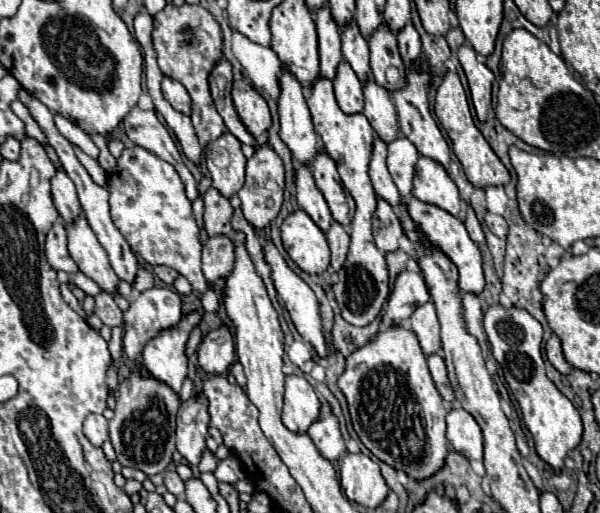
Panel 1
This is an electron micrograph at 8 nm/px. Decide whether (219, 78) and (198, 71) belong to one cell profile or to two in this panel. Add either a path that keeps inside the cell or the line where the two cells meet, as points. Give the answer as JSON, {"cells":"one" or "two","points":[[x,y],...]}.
{"cells":"two","points":[[223,56],[216,61],[212,71],[210,71],[208,83],[214,107],[216,107],[216,111],[221,115],[221,120],[224,120],[227,130]]}

